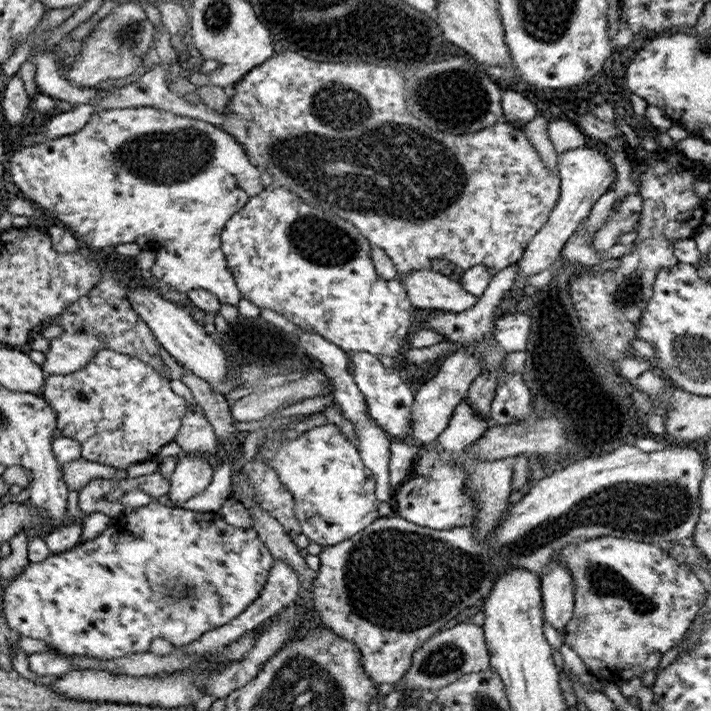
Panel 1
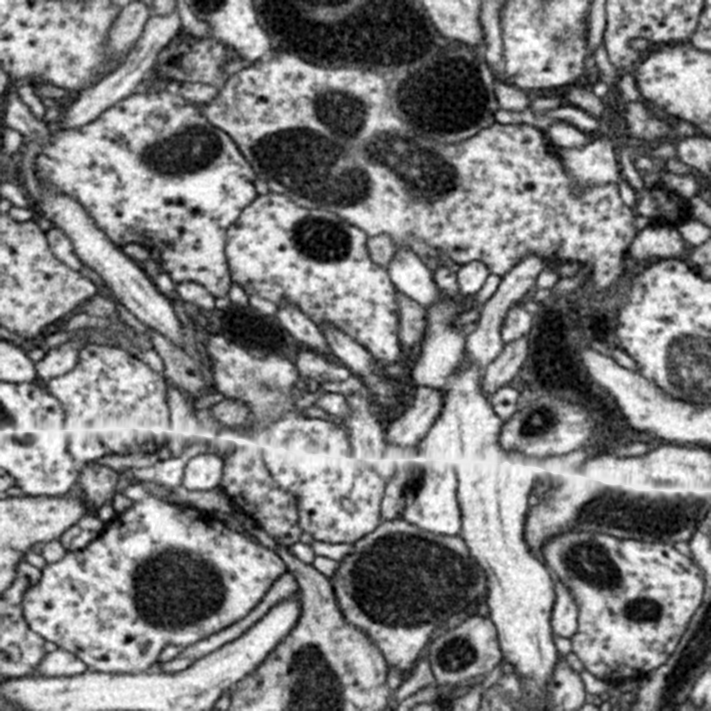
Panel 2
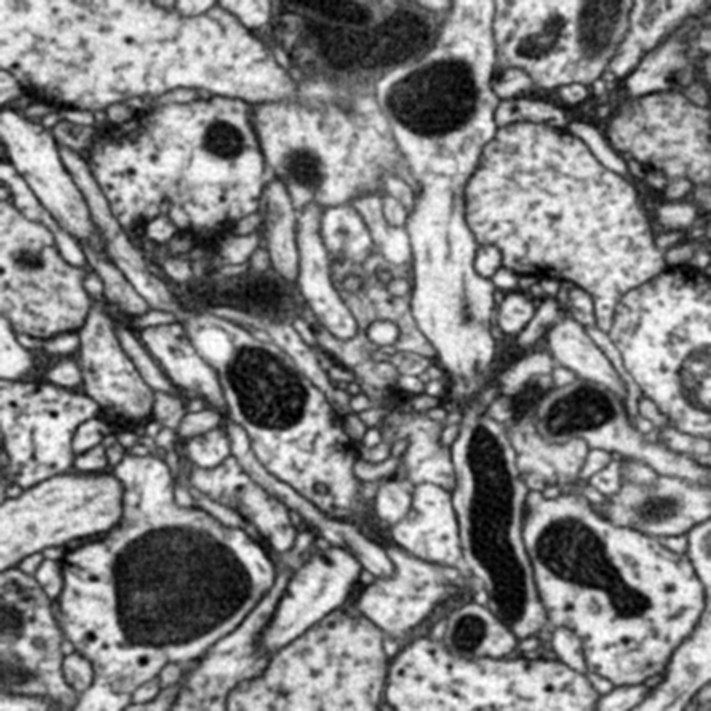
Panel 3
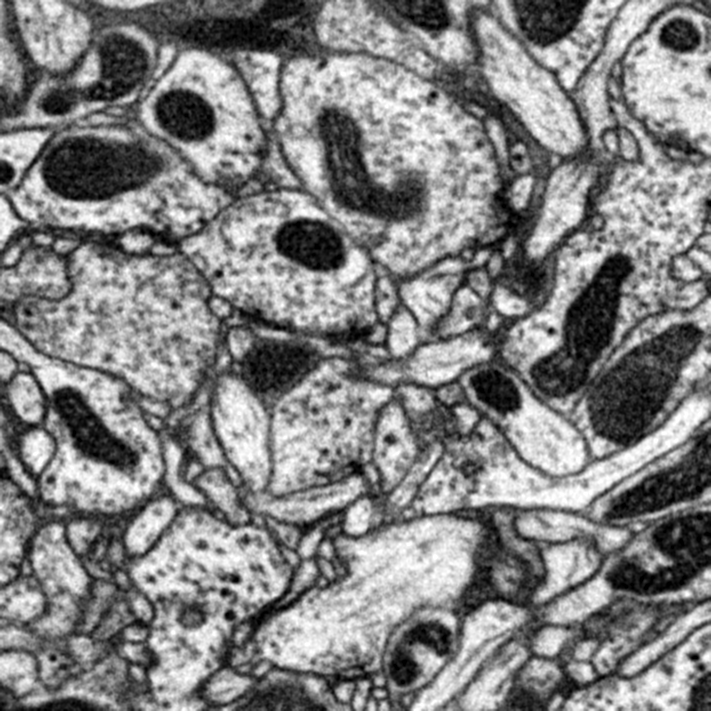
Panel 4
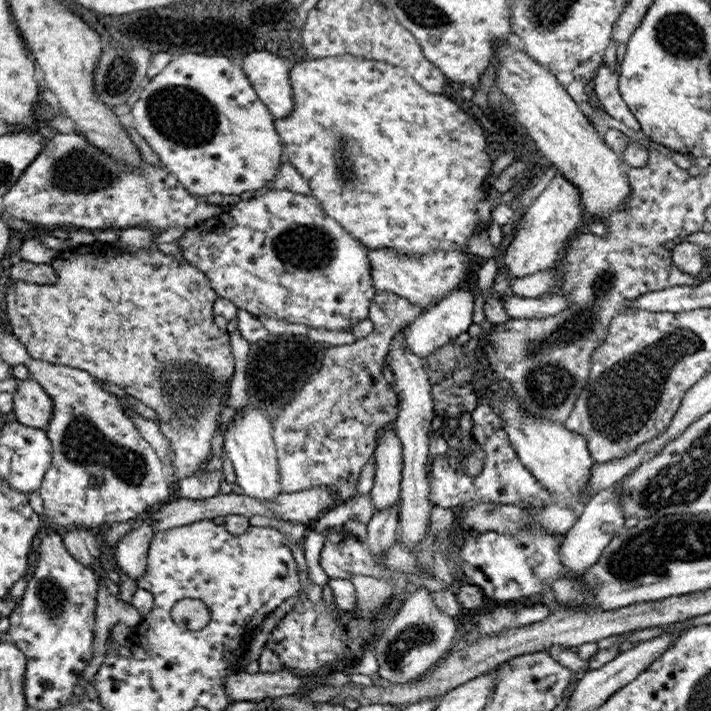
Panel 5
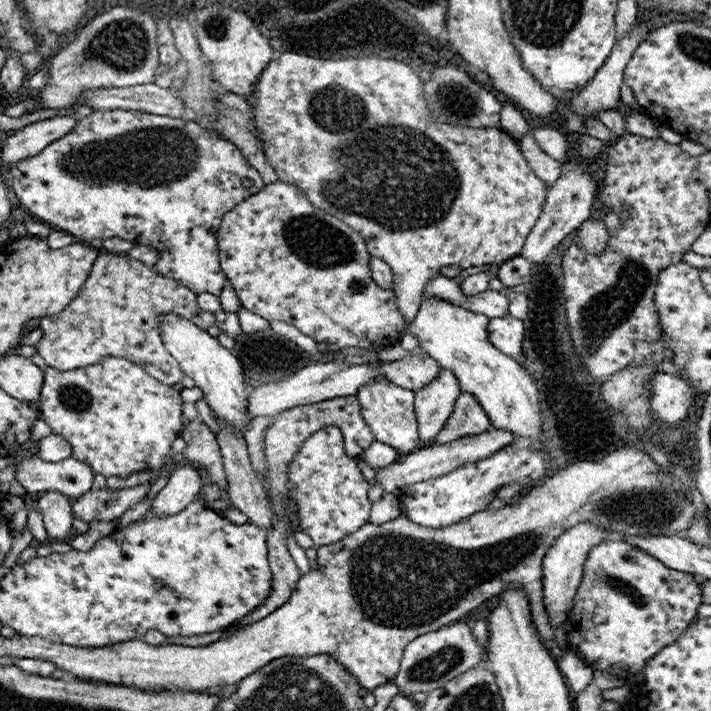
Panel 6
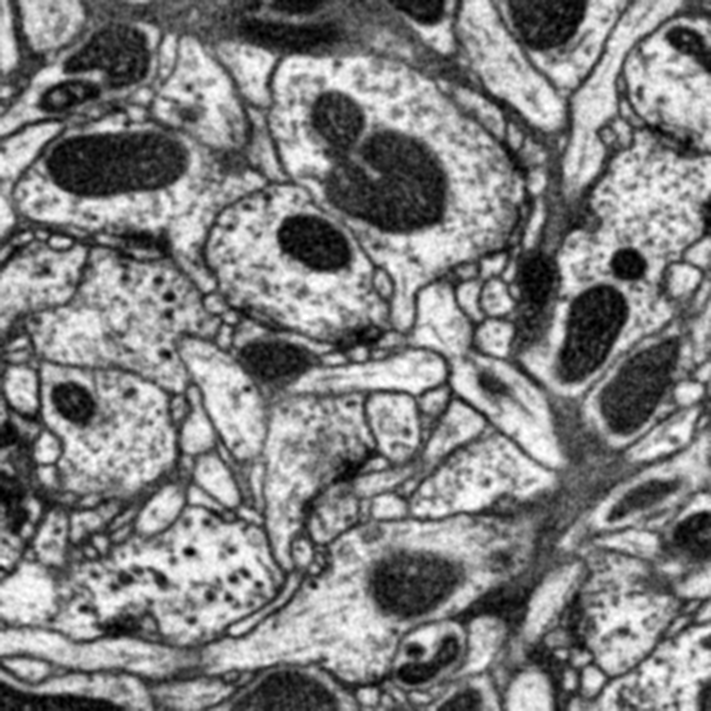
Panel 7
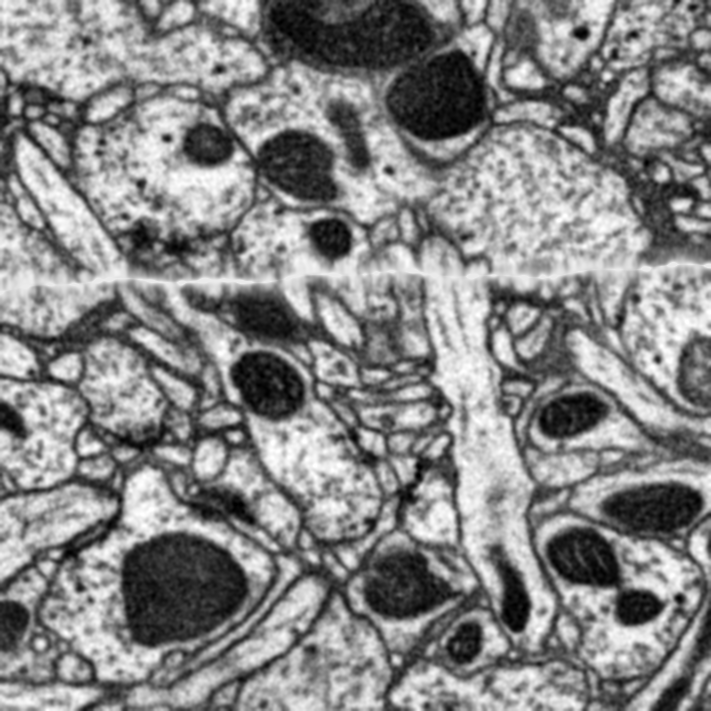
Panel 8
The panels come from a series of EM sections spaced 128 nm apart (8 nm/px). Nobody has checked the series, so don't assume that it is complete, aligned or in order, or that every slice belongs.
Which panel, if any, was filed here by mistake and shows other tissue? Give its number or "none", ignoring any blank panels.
none

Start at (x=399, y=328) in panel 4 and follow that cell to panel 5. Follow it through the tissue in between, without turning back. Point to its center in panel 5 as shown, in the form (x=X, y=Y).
(x=414, y=422)

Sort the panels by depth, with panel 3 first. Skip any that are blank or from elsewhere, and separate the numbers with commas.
3, 8, 2, 1, 6, 7, 4, 5

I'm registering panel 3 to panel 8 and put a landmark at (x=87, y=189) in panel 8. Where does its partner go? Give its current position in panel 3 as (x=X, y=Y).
(x=92, y=189)

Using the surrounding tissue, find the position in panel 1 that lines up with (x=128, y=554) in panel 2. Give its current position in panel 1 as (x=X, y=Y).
(x=123, y=554)

